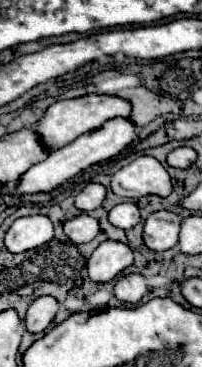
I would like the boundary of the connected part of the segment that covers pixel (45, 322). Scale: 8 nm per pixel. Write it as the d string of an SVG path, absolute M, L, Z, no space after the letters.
M38 297L26 311L26 329L30 333L42 333L54 321L58 311L58 301L54 297Z

